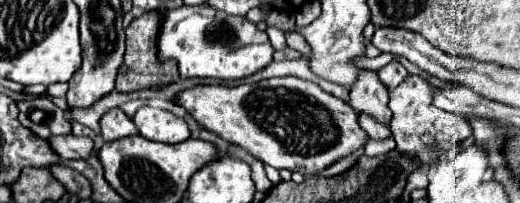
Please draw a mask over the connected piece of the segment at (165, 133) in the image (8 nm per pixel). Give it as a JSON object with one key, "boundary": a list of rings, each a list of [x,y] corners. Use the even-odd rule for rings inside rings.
{"boundary":[[[141,107],[133,117],[139,133],[149,141],[181,143],[189,139],[189,125],[185,119],[175,117],[171,111]]]}

